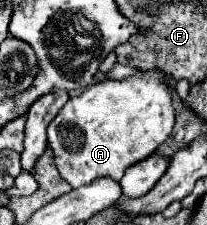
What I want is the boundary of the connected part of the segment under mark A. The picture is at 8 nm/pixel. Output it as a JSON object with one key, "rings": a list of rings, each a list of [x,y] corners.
{"rings":[[[153,68],[125,80],[101,80],[79,96],[69,98],[47,128],[47,142],[53,148],[61,178],[73,188],[91,184],[99,176],[121,180],[129,166],[149,158],[175,126],[175,108],[167,80],[167,74]]]}

